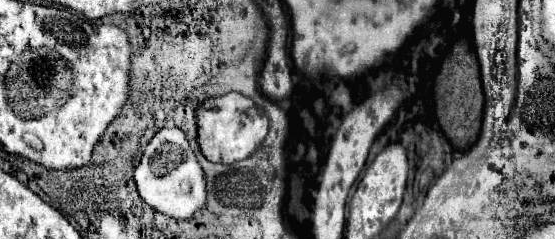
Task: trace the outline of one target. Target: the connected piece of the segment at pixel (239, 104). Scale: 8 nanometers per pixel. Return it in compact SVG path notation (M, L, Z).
M229 92L201 104L197 110L197 126L201 152L209 162L217 164L235 164L253 156L269 134L269 118L257 108L257 104L249 96L237 92Z

